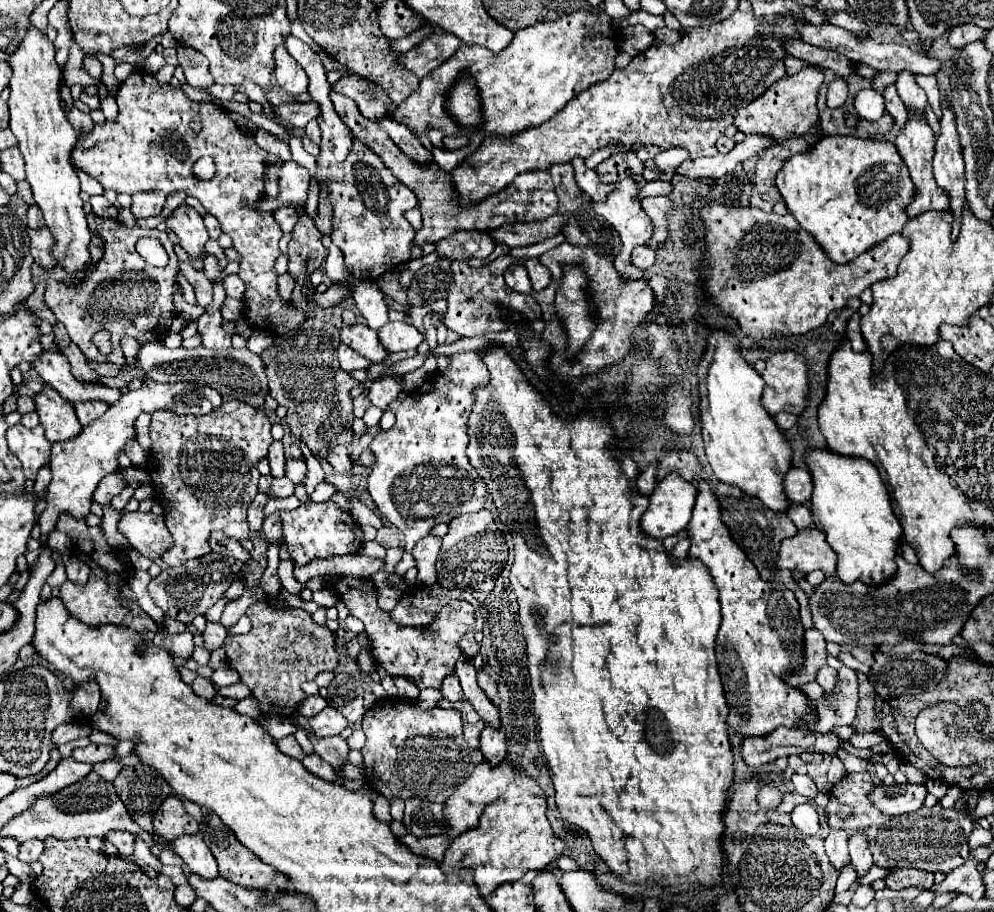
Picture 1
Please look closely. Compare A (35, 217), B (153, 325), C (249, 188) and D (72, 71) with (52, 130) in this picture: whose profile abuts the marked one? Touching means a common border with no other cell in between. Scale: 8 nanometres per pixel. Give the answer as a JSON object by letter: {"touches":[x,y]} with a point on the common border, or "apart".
{"A":{"touches":[41,213]},"B":{"touches":[87,225]},"C":{"touches":[71,152]},"D":{"touches":[62,74]}}

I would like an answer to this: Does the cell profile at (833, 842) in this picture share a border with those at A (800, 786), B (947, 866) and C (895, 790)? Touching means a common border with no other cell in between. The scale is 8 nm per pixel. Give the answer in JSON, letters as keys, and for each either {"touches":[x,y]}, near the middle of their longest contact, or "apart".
{"A":"apart","B":{"touches":[842,829]},"C":"apart"}

